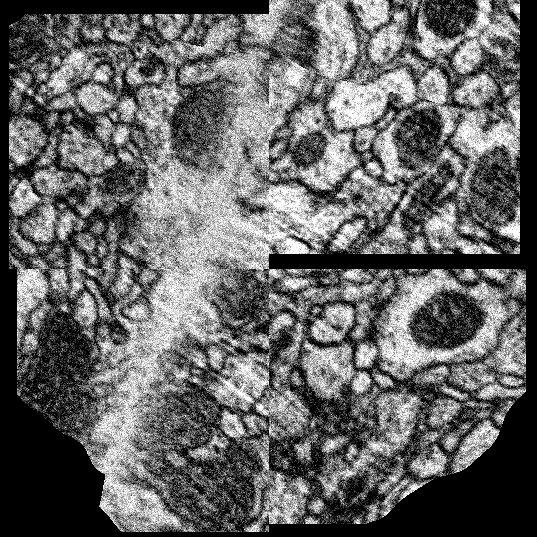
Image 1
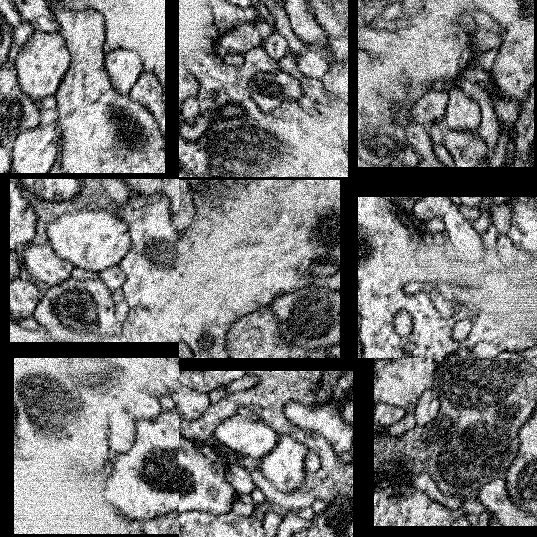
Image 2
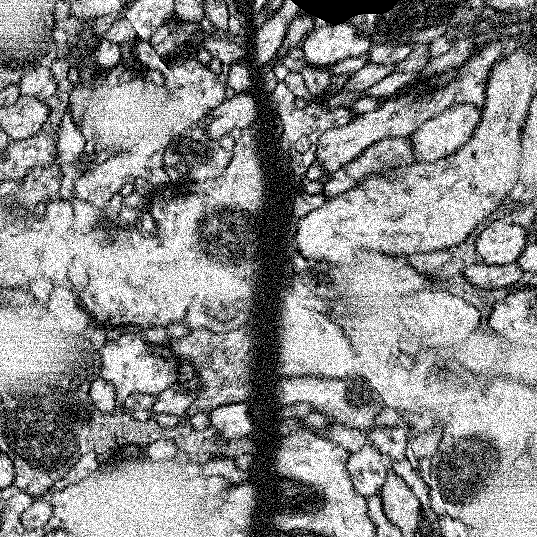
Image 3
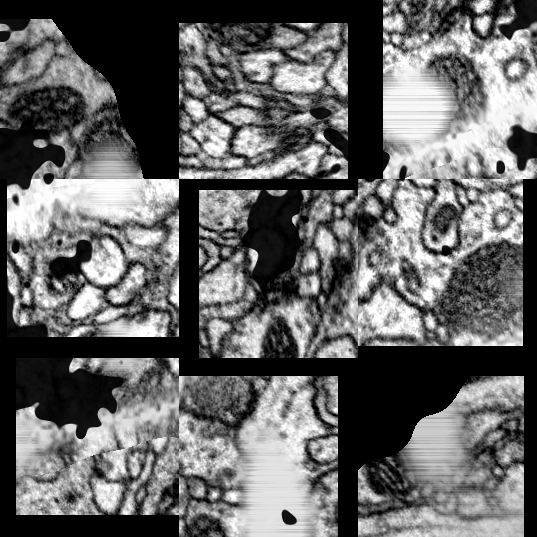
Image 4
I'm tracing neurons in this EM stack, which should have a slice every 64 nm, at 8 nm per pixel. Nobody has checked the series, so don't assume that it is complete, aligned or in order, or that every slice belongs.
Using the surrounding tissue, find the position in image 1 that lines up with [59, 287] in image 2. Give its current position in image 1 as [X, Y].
[417, 105]

